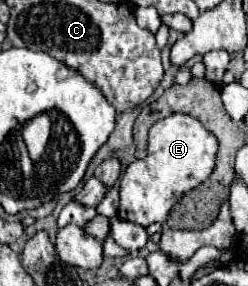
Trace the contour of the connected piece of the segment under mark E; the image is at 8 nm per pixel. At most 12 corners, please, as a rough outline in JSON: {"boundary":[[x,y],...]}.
{"boundary":[[172,113],[120,179],[118,217],[164,223],[210,177],[216,137]]}

